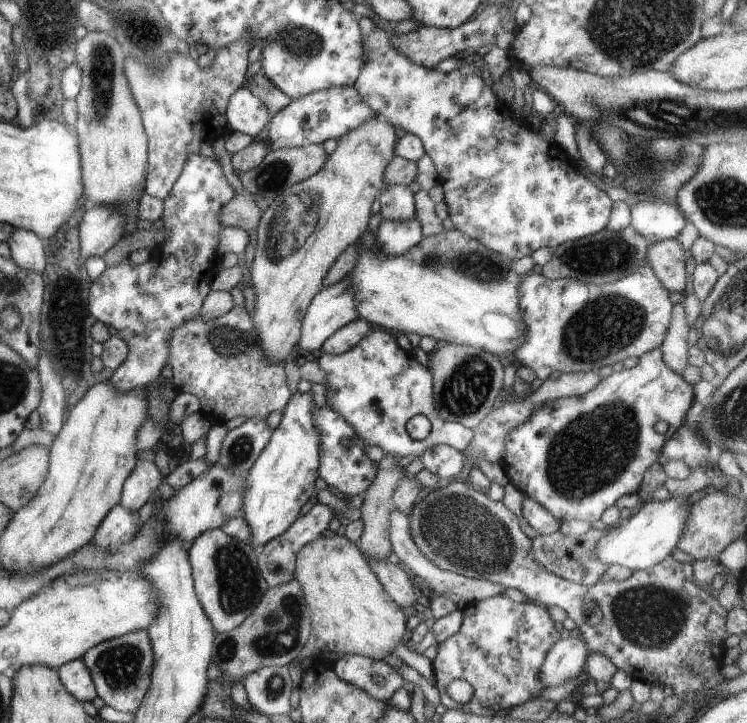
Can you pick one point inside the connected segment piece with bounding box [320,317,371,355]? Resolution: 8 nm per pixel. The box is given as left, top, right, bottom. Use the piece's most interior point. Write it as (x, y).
(343, 338)

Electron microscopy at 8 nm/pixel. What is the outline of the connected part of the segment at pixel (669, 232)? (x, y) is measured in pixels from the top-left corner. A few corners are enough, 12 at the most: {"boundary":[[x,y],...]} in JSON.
{"boundary":[[636,201],[630,225],[650,244],[686,223],[675,206]]}

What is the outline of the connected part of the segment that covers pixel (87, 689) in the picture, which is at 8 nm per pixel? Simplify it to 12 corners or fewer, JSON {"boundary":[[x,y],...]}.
{"boundary":[[80,658],[56,669],[65,690],[91,701],[96,690]]}

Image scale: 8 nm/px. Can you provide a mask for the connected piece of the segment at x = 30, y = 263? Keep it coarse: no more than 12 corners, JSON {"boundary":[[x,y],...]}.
{"boundary":[[14,227],[6,243],[15,264],[38,275],[44,242]]}

